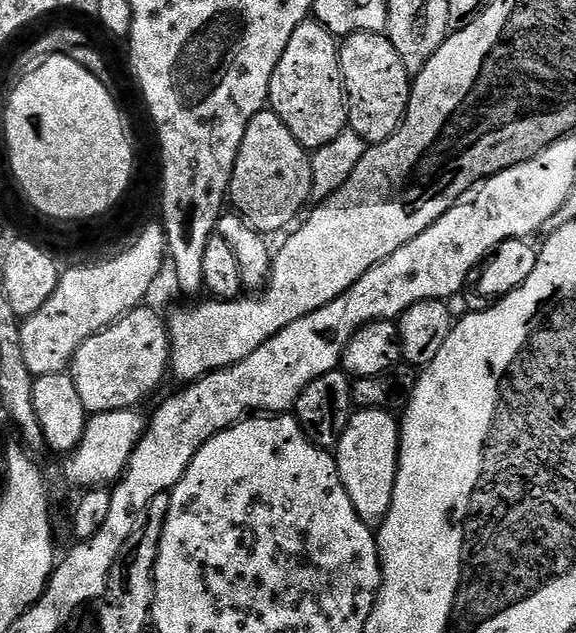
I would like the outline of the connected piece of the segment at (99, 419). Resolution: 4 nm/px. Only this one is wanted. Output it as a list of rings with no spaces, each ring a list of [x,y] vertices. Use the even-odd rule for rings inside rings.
[[[128,409],[91,415],[81,441],[64,458],[67,459],[63,463],[64,477],[78,489],[114,484],[127,470],[129,457],[141,441],[143,432],[147,430],[148,420],[141,412],[139,409]]]

